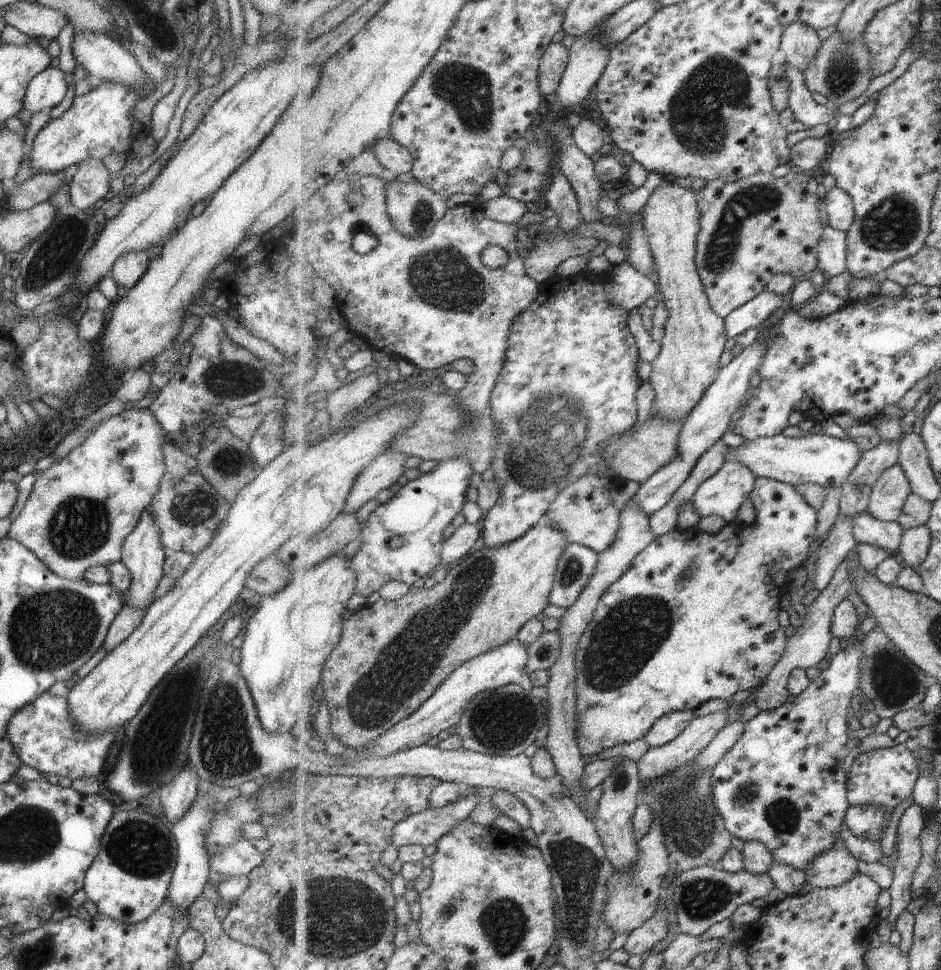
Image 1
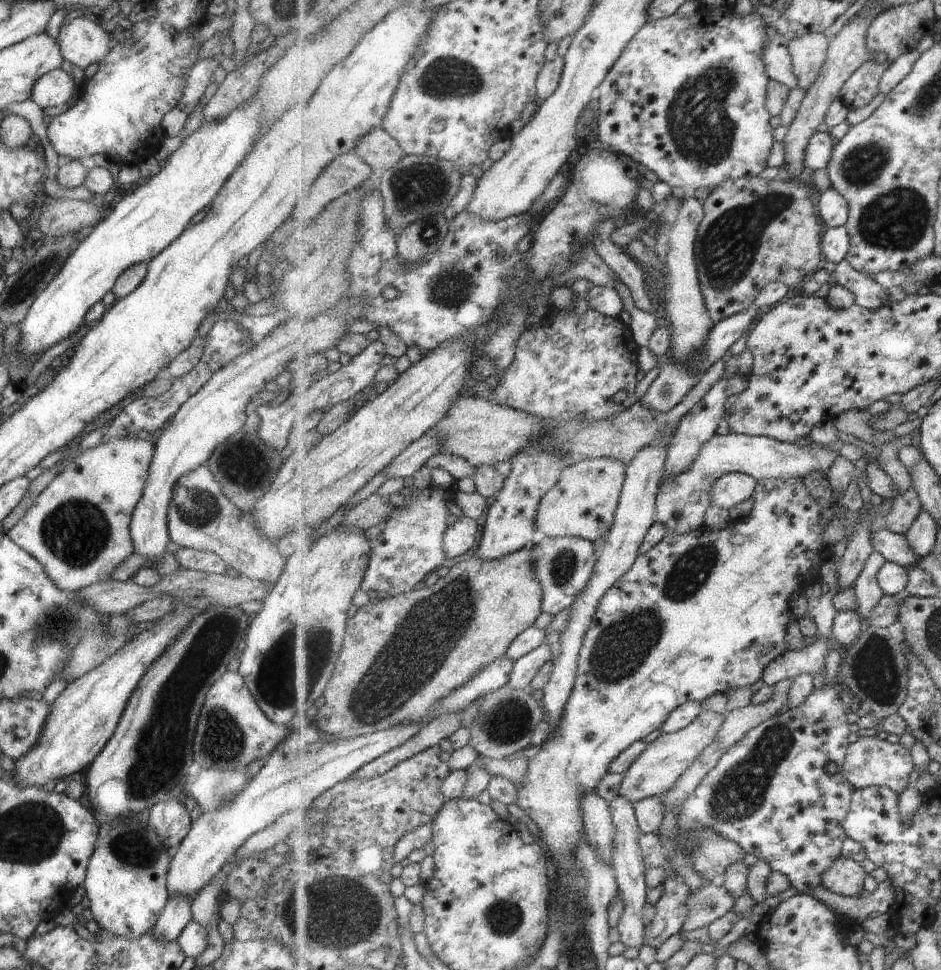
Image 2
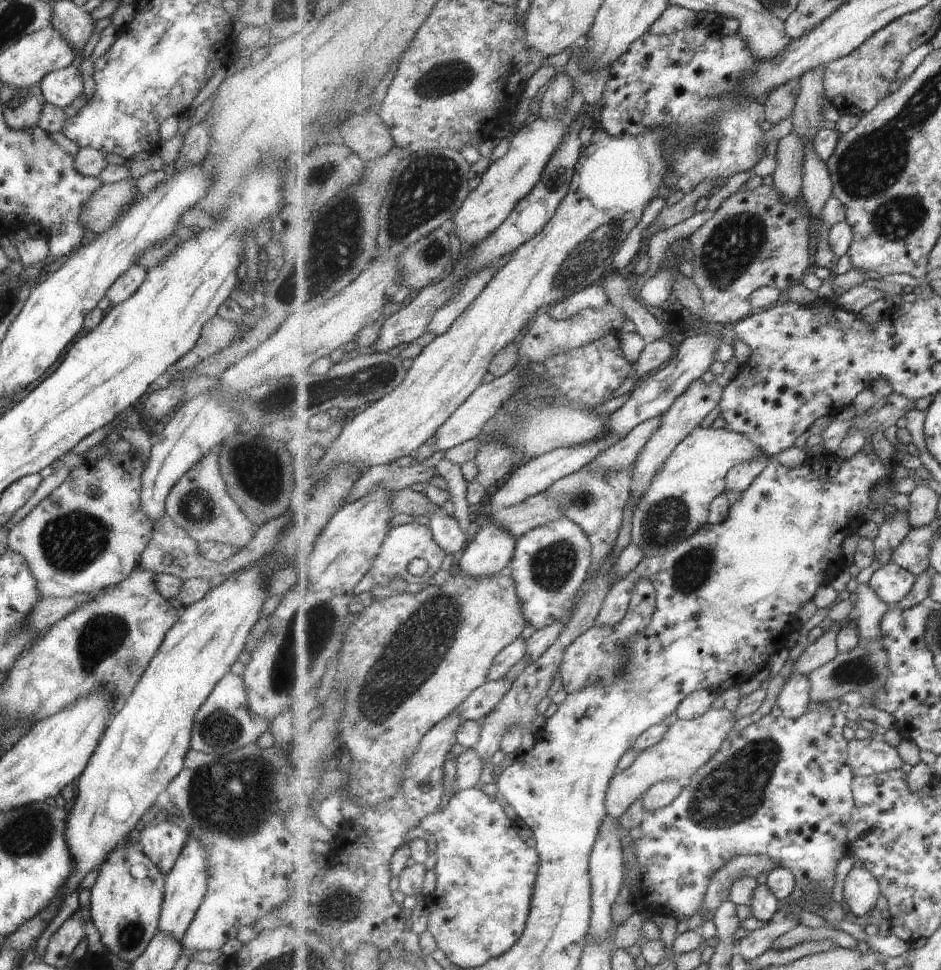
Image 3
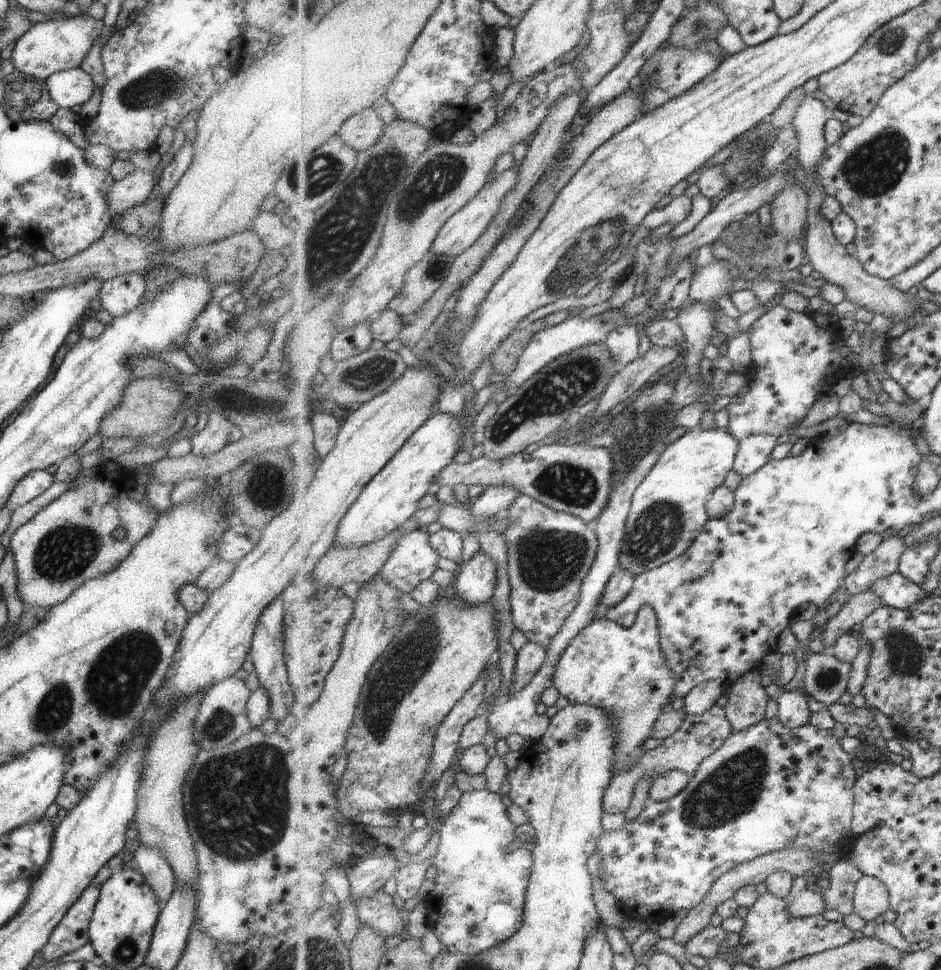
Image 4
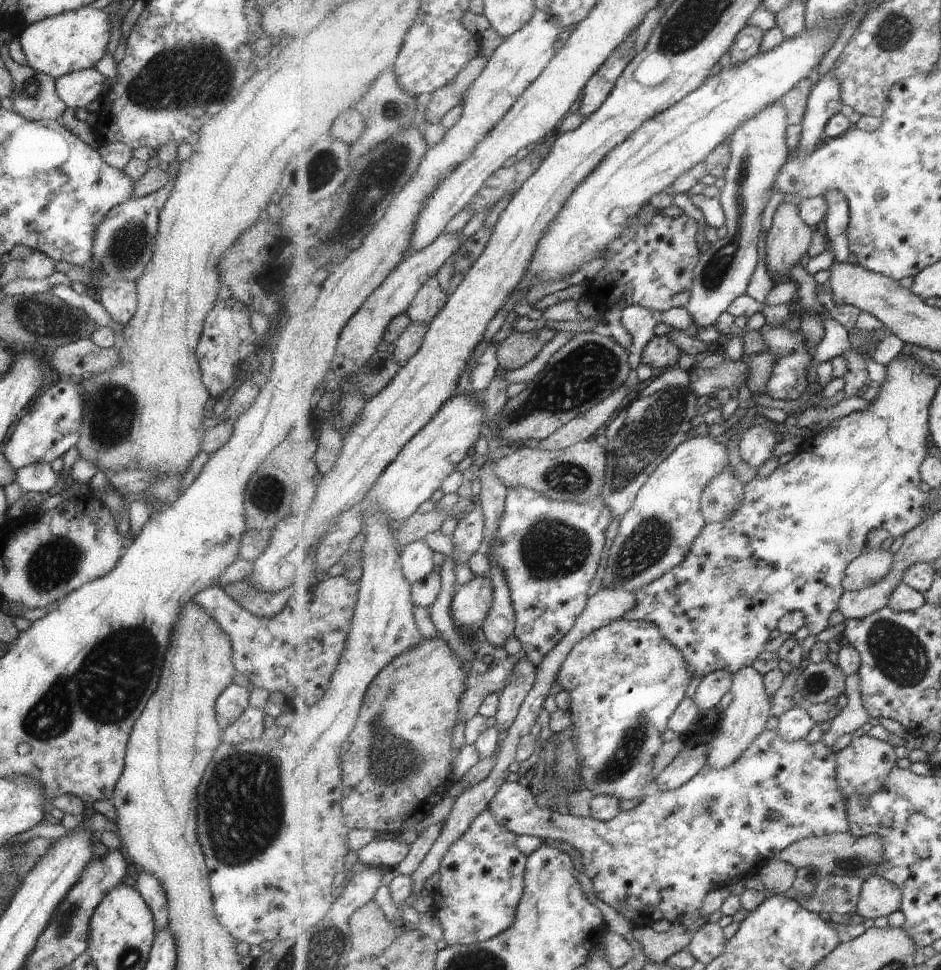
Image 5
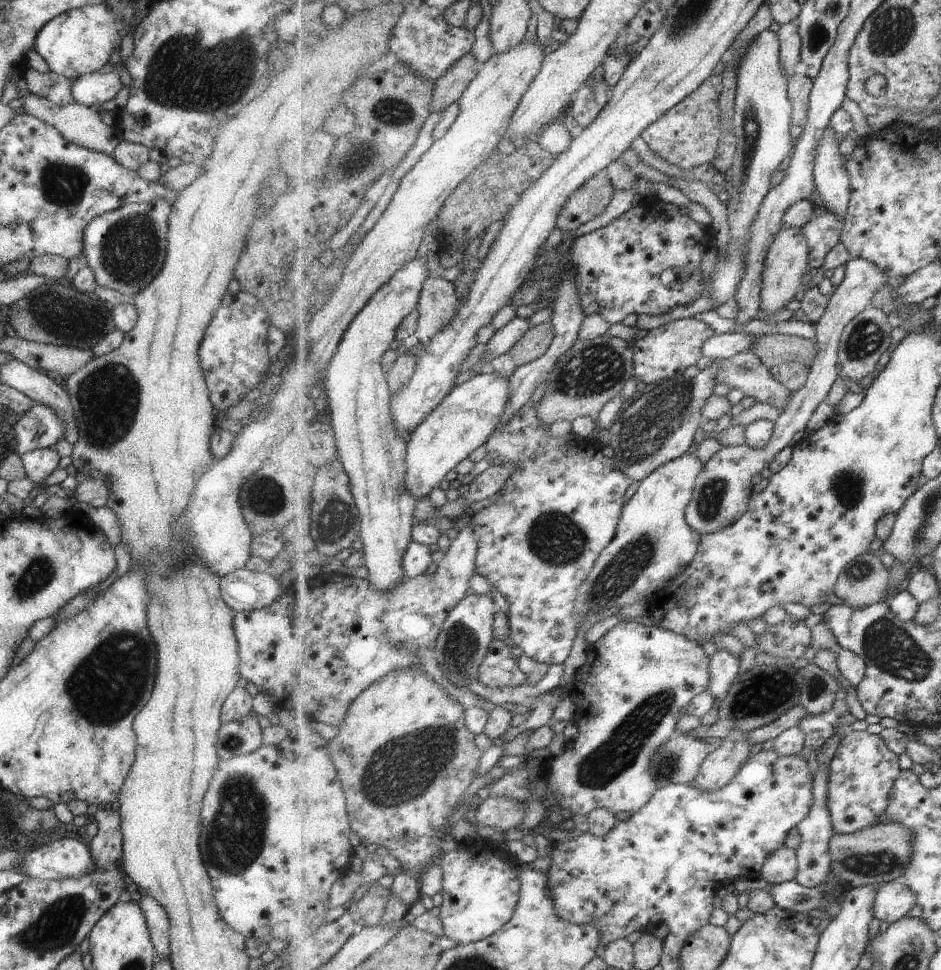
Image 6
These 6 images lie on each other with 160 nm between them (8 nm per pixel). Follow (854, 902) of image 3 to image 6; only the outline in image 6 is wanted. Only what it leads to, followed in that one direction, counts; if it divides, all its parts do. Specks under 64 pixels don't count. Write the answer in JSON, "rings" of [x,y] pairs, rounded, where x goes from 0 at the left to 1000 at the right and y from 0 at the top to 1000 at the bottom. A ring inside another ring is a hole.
{"rings":[[[954,907],[932,912],[929,944],[935,949],[950,953],[963,946],[970,934],[973,934],[972,920],[961,909]]]}

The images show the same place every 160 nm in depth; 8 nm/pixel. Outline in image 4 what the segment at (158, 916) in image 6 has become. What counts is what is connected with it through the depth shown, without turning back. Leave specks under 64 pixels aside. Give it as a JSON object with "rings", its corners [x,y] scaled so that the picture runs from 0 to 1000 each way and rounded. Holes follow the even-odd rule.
{"rings":[[[146,870],[140,893],[147,901],[152,903],[155,911],[167,924],[169,934],[173,934],[175,928],[182,924],[186,910],[182,895],[177,892],[176,886],[170,880],[170,877]]]}

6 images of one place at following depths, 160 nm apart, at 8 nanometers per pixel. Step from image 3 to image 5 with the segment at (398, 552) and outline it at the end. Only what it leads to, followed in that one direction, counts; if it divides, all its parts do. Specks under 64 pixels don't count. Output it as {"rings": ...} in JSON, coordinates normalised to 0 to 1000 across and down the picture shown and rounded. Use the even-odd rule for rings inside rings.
{"rings":[[[452,557],[439,559],[425,569],[424,581],[435,602],[447,600],[464,588],[460,573],[462,569]]]}

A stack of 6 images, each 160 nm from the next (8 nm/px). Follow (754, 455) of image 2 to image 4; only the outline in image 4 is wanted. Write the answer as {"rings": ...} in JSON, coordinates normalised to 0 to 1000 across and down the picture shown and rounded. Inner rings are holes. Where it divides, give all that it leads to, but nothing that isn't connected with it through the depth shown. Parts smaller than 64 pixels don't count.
{"rings":[[[740,439],[710,460],[702,474],[690,487],[690,491],[683,495],[683,499],[677,503],[673,511],[671,529],[665,539],[665,553],[660,563],[658,588],[667,589],[677,596],[682,591],[713,580],[733,567],[741,555],[740,551],[745,549],[755,536],[751,520],[756,509],[770,499],[777,485],[780,485],[780,474],[785,465],[785,458],[786,455],[782,454],[777,446],[773,447],[770,443],[760,440],[756,443],[747,443],[744,439]]]}

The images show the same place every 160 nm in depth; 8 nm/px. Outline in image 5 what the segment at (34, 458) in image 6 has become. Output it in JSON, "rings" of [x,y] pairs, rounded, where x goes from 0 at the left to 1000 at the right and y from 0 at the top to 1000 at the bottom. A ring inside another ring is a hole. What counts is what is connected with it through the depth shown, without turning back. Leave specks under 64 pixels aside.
{"rings":[[[39,476],[18,485],[16,493],[14,493],[14,497],[26,508],[35,507],[41,510],[55,505],[60,496],[60,488],[54,485],[53,478],[41,478]]]}

